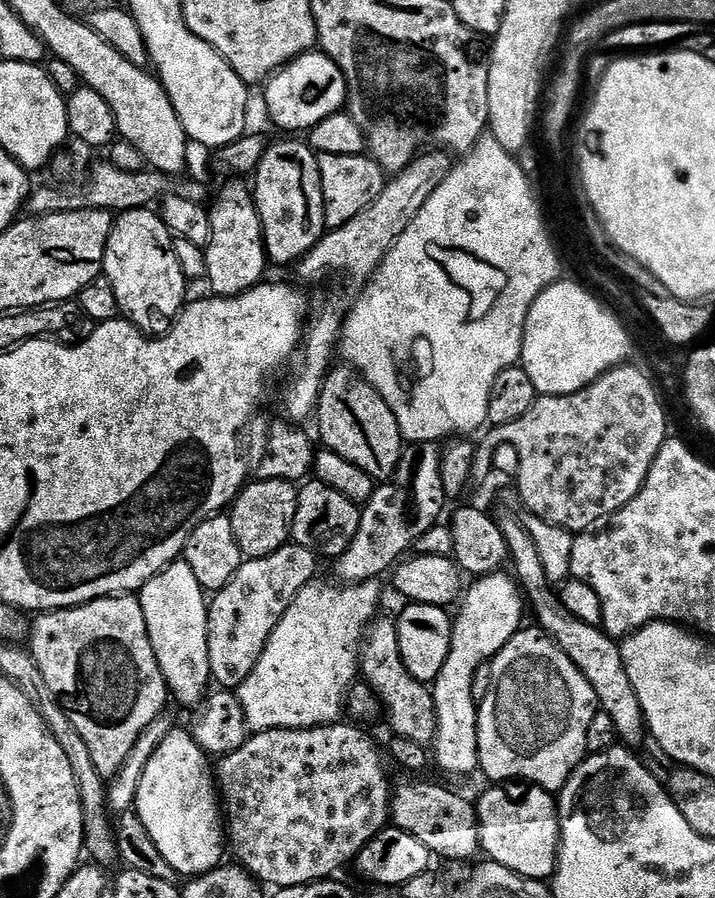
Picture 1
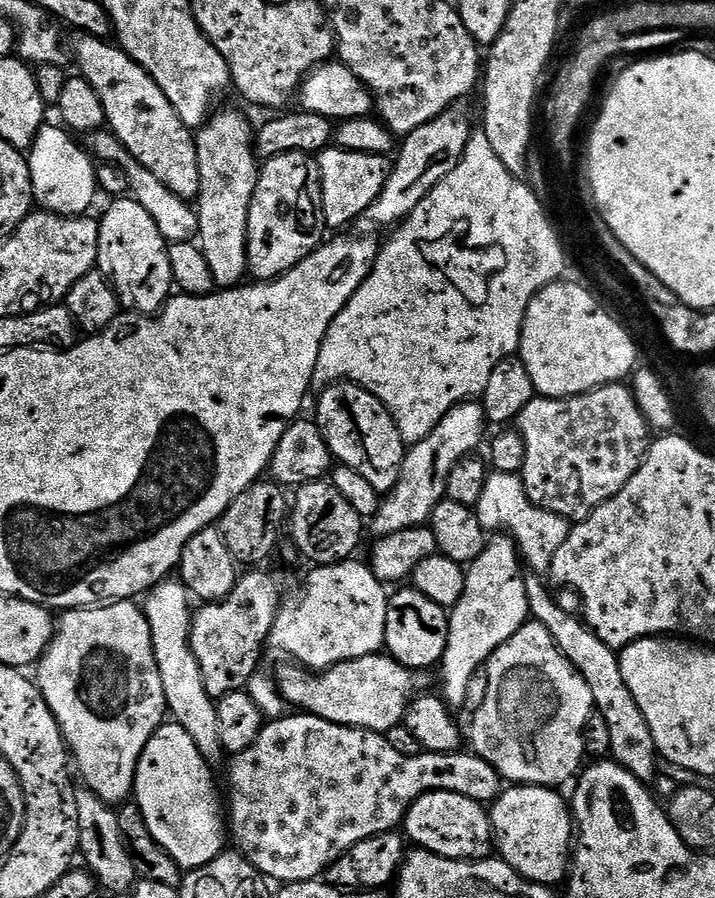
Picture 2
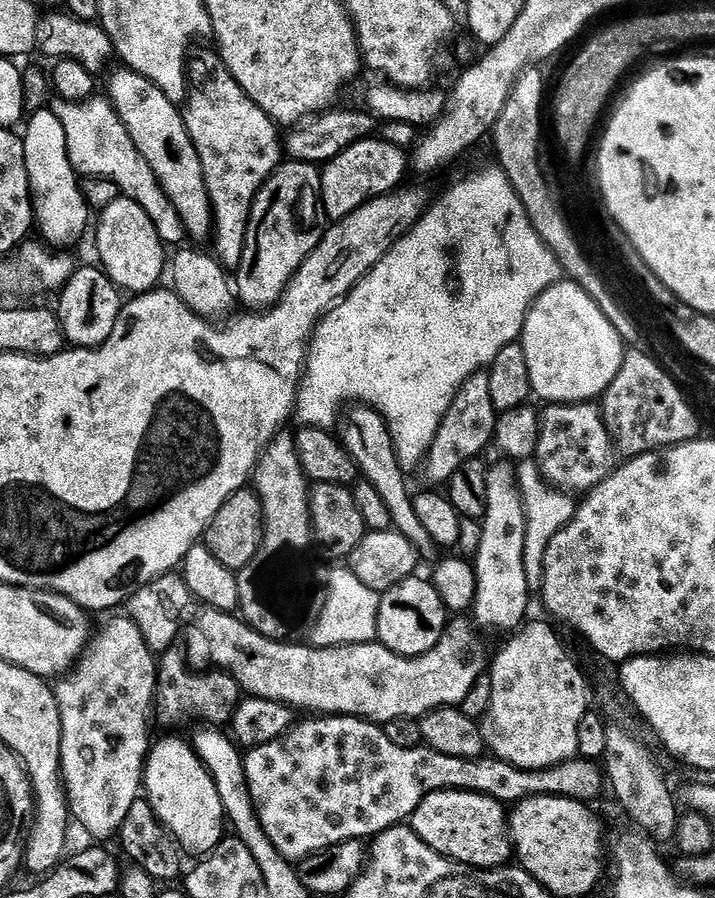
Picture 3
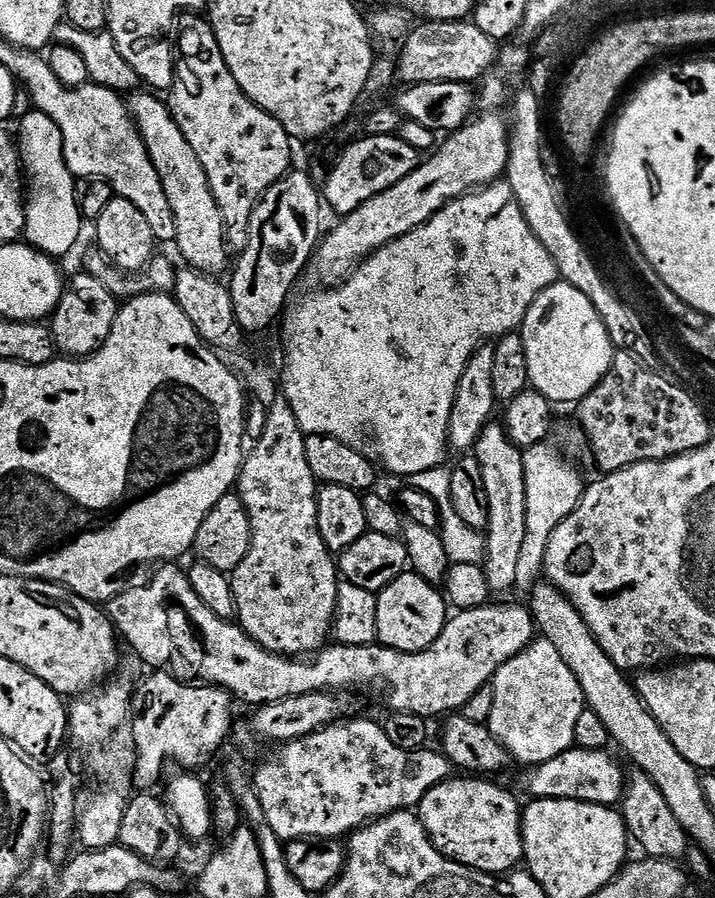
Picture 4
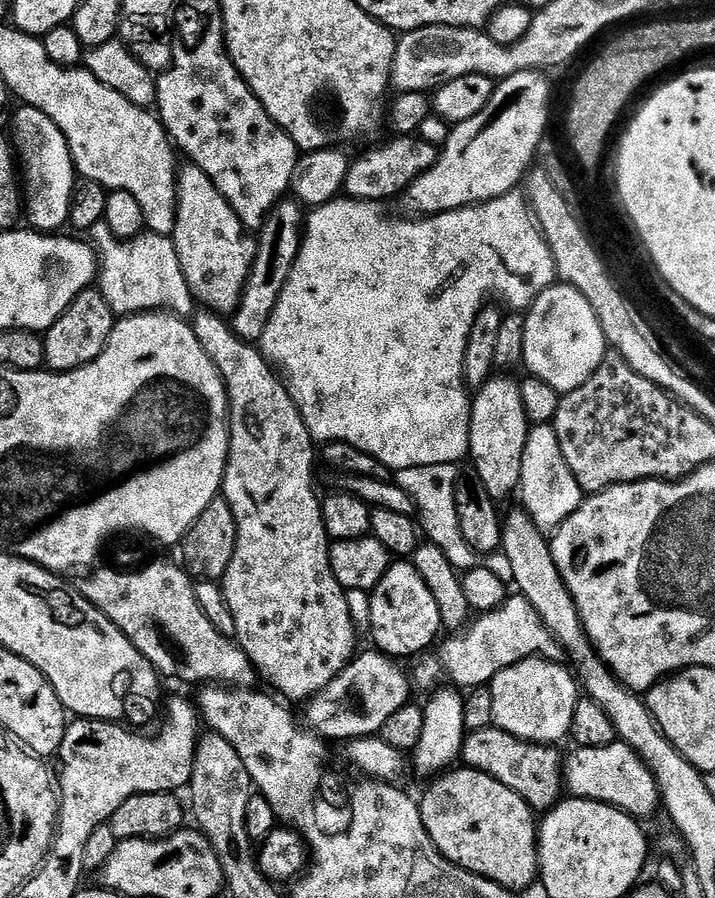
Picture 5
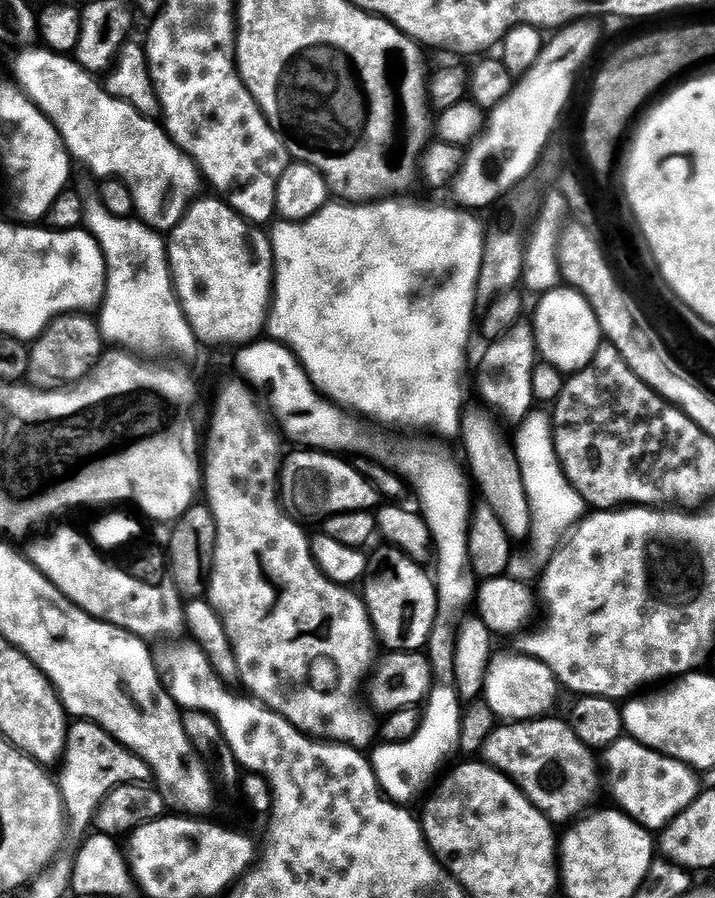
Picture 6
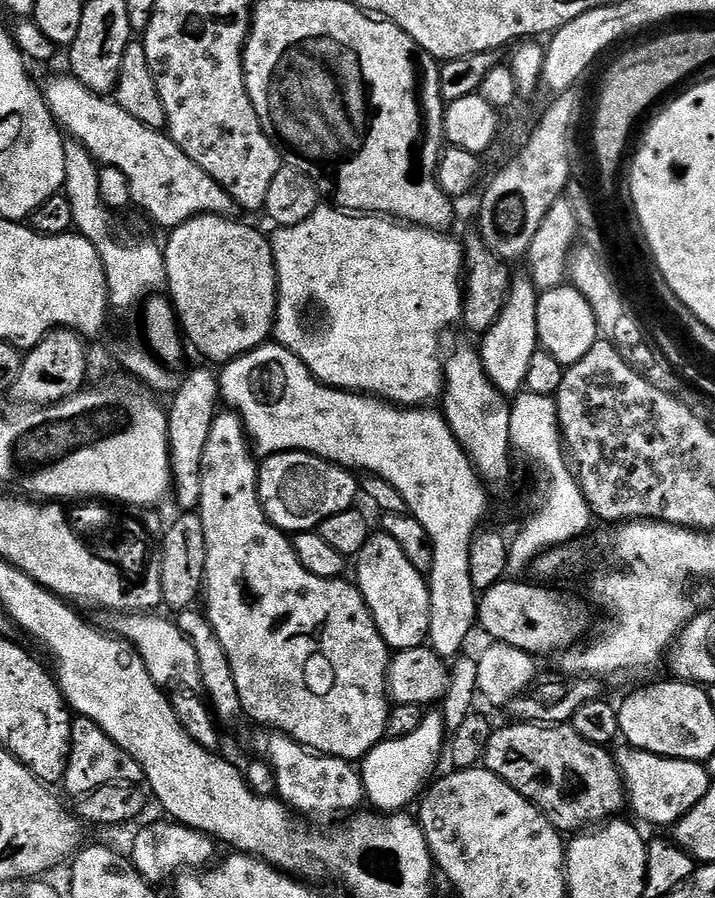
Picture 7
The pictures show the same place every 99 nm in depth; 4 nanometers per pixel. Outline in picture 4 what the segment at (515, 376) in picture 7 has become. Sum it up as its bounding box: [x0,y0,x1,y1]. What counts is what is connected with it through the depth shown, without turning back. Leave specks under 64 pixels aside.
[474,422,526,593]

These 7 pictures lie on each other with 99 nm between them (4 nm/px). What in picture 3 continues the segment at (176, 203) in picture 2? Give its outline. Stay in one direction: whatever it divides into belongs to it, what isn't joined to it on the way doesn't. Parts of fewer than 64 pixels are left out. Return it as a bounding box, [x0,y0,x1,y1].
[54,98,186,245]

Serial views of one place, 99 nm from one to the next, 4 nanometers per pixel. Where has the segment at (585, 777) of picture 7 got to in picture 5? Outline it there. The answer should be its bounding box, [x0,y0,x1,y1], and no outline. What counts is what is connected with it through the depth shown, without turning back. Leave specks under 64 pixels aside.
[460,726,565,814]

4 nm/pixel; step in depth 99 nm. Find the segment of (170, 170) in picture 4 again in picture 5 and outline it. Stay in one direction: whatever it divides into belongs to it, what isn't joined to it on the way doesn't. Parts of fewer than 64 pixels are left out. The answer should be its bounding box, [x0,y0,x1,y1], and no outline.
[171,162,257,314]

